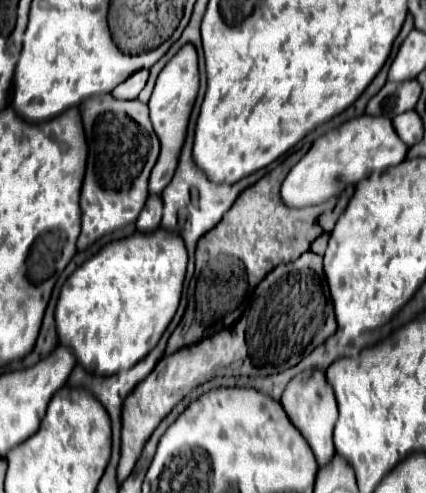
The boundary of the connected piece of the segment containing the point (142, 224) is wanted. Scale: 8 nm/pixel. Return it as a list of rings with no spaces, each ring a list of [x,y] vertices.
[[[152,195],[152,197],[148,197],[148,201],[146,201],[144,213],[140,213],[140,217],[138,217],[138,221],[136,221],[136,229],[138,229],[140,233],[154,231],[154,229],[158,229],[160,219],[162,219],[162,199],[156,197],[156,195]]]

